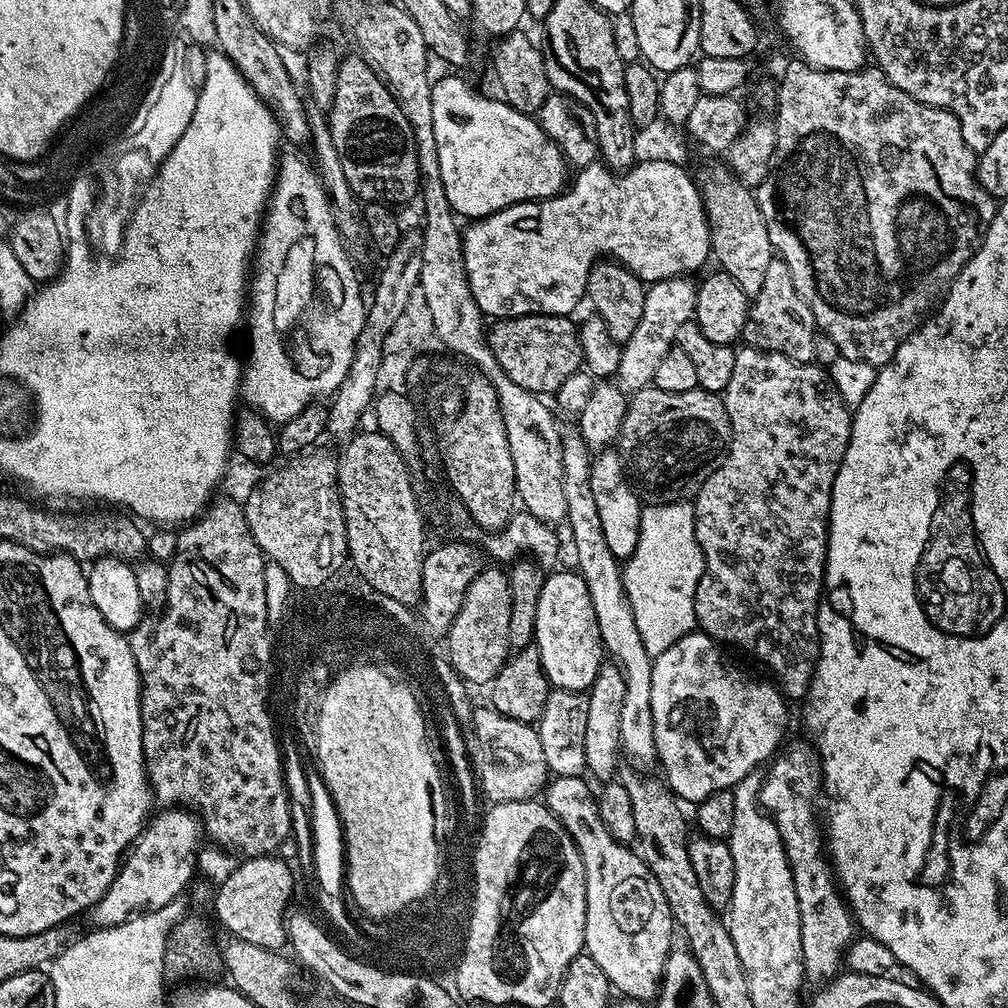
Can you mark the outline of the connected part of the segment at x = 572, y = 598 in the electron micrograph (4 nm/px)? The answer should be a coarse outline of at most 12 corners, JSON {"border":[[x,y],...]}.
{"border":[[579,572],[545,575],[534,643],[552,688],[592,687],[606,653]]}

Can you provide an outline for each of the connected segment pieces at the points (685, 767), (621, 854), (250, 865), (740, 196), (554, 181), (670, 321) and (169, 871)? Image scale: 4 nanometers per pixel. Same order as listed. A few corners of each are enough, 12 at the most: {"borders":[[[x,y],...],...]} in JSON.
{"borders":[[[693,630],[652,662],[656,758],[699,802],[775,757],[789,701]],[[583,775],[547,811],[584,863],[584,952],[621,997],[660,991],[674,921]],[[247,857],[217,887],[216,916],[235,939],[287,943],[291,867]],[[727,163],[698,175],[711,255],[750,298],[774,249]],[[433,83],[457,217],[561,195],[570,165],[539,119]],[[676,276],[644,293],[642,318],[621,347],[615,383],[652,384],[658,362],[693,319],[697,285]],[[157,811],[90,910],[121,924],[177,899],[198,868],[202,824]]]}

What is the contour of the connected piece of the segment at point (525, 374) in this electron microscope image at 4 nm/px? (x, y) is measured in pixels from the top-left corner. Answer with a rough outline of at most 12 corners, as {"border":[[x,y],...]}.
{"border":[[567,316],[496,320],[488,345],[510,382],[555,394],[584,363]]}

